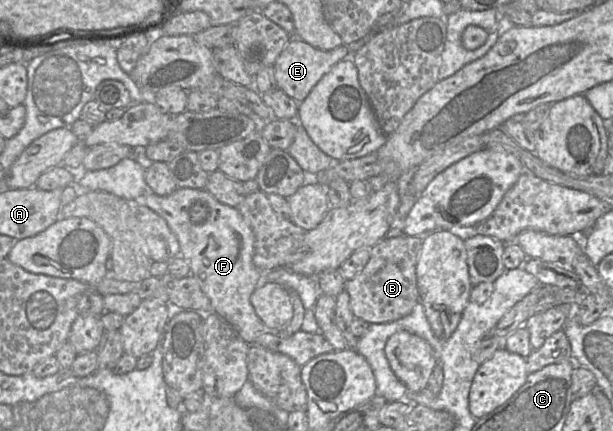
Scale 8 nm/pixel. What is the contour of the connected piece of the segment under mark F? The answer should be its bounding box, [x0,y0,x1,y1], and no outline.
[141,186,271,346]

